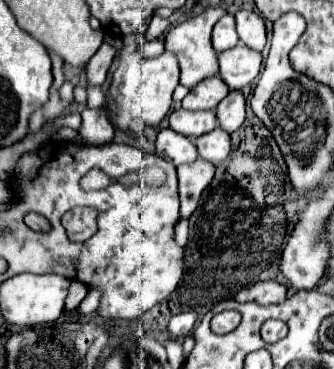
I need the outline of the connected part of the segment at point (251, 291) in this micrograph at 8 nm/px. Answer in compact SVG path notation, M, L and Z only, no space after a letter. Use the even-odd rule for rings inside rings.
M261 281L255 283L253 287L249 287L247 291L239 291L239 295L235 295L235 299L239 303L259 303L259 305L279 305L285 301L287 295L287 287L277 283L277 281Z

